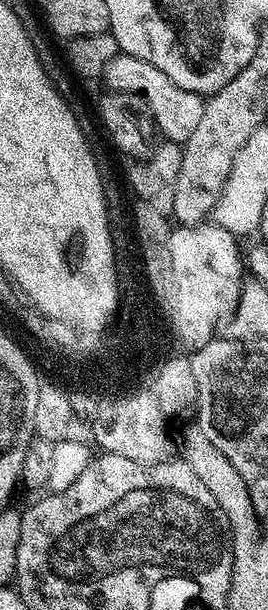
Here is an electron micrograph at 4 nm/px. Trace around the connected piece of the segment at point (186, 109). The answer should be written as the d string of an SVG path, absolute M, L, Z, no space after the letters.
M118 53L107 66L106 80L111 90L139 94L144 98L153 112L158 133L166 141L180 144L187 142L189 136L193 136L197 123L201 121L201 112L205 101L204 95L194 94L185 88L177 88L177 84L173 84L173 80L169 80L169 76L165 76L165 72L153 68L153 64L149 64L137 56Z

